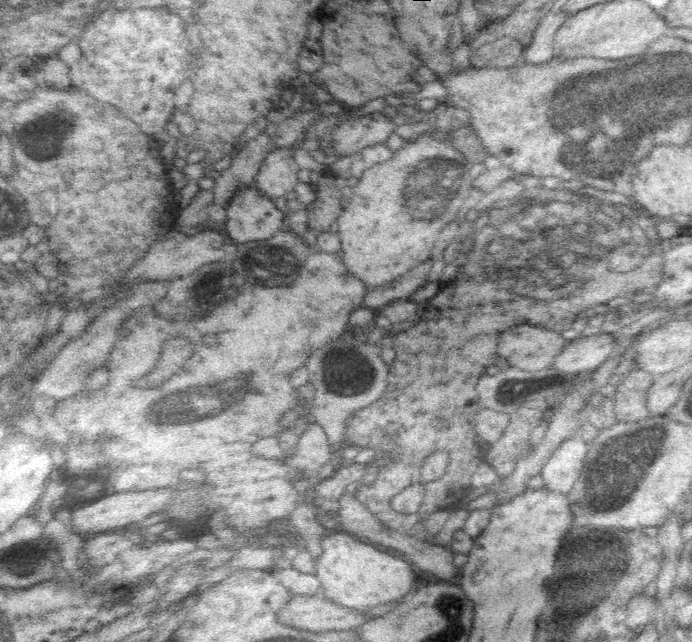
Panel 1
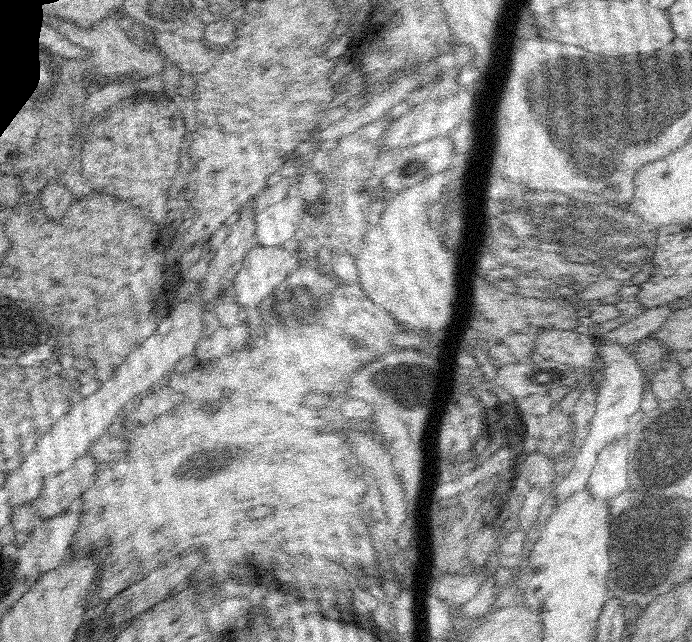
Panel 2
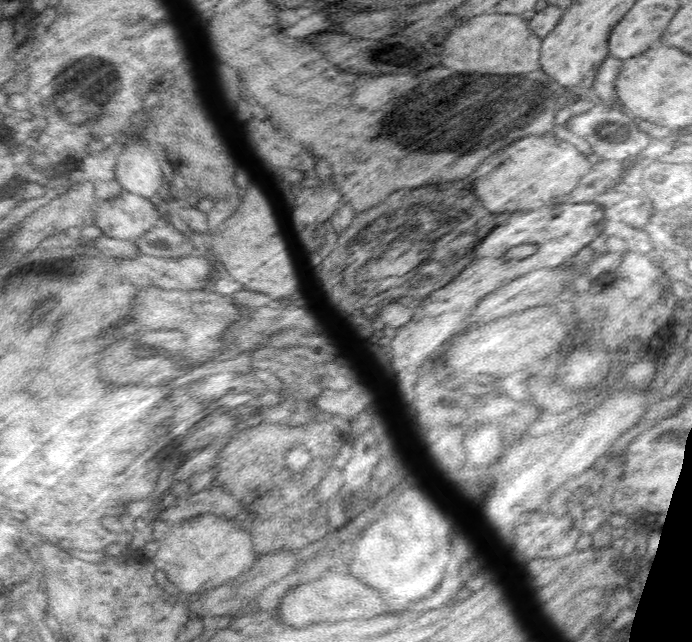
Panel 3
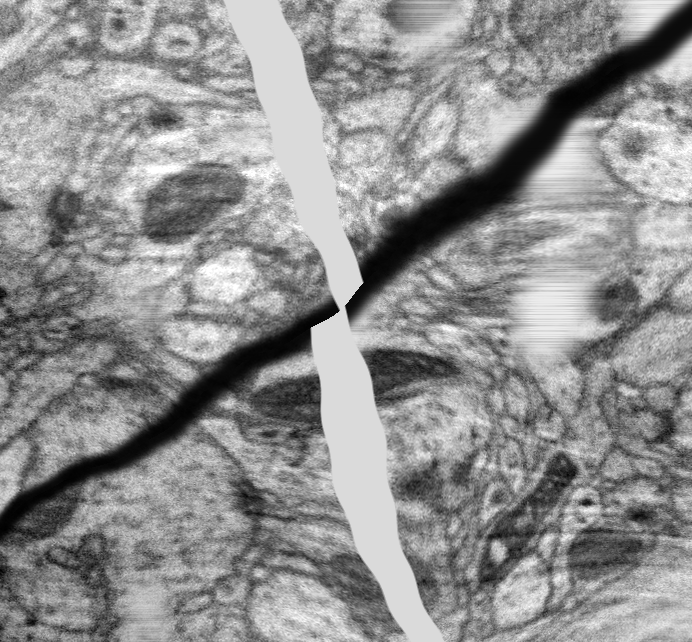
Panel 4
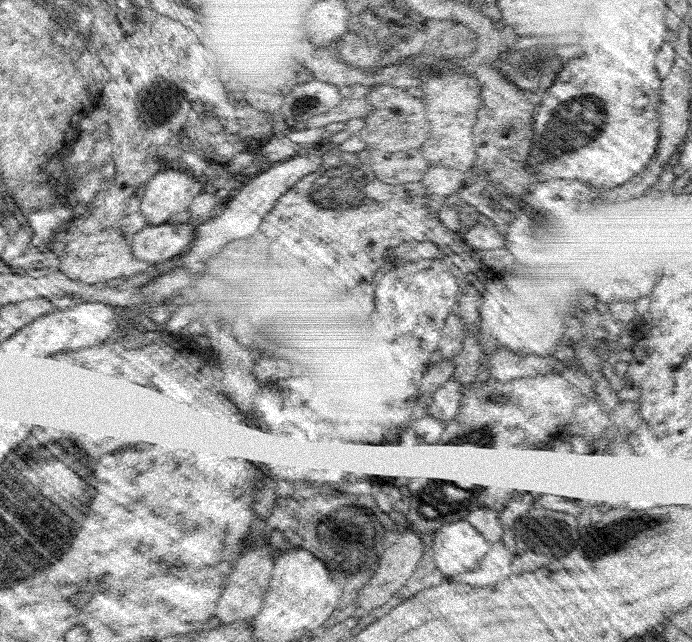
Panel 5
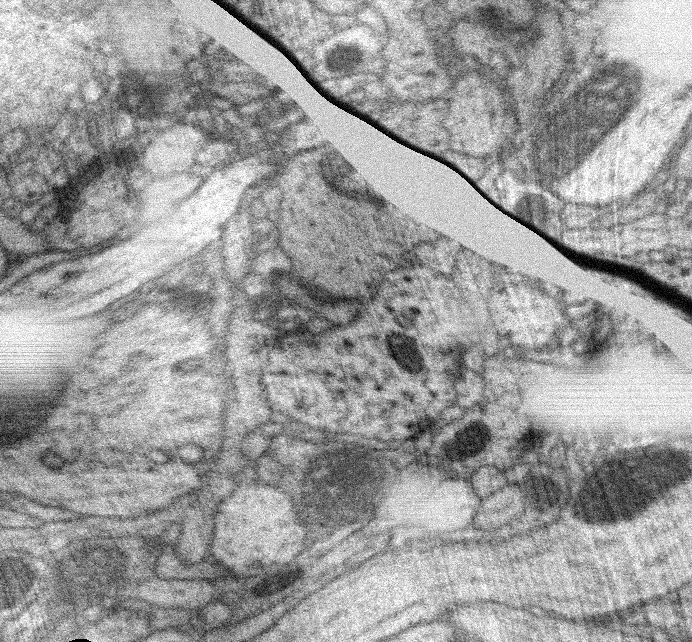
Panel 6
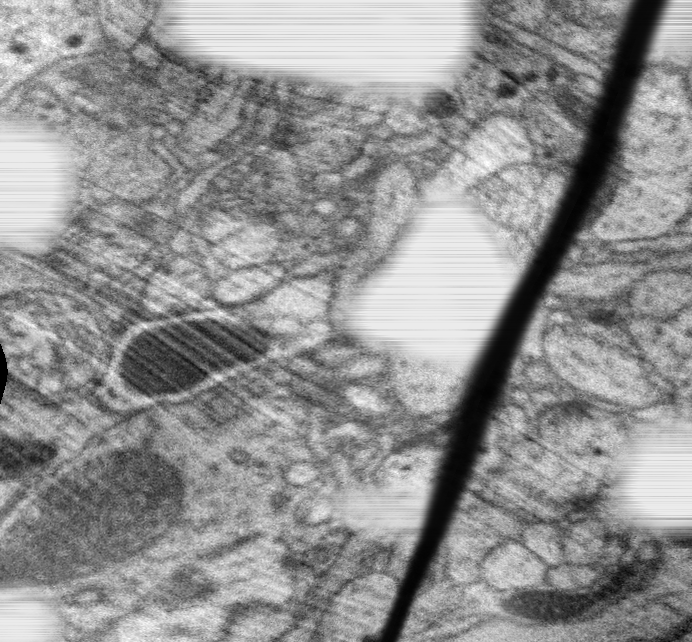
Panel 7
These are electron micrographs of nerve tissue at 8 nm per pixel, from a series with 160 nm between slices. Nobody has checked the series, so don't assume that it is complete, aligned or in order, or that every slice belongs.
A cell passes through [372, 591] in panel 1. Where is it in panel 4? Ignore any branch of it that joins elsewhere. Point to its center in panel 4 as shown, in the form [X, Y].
[304, 614]

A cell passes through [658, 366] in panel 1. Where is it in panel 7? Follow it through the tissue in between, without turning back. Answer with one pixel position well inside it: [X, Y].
[659, 295]

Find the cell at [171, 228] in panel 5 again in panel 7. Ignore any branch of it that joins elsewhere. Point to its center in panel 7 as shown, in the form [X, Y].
[246, 286]

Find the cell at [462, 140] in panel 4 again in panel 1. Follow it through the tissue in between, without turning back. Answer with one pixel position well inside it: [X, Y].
[555, 117]

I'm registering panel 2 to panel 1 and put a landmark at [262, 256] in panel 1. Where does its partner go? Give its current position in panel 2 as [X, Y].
[281, 298]

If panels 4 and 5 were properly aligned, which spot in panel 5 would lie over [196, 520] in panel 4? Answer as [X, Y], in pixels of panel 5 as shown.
[212, 527]

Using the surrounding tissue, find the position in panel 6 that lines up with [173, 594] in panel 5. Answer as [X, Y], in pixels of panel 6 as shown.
[148, 483]

